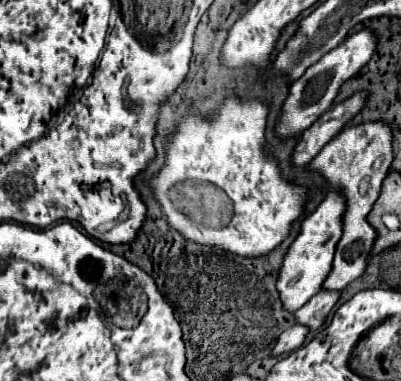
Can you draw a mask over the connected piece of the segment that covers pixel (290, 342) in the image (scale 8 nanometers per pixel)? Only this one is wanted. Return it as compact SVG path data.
M294 325L294 327L286 329L286 331L278 337L278 341L276 341L276 345L272 347L270 353L272 353L272 355L290 353L290 351L294 351L294 349L298 349L298 347L304 345L306 335L308 335L308 329L306 329L304 325Z

